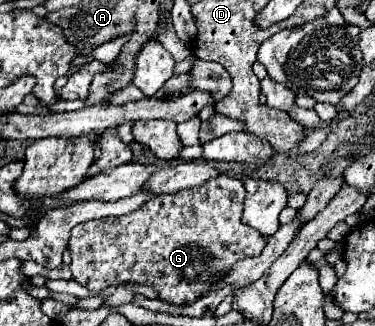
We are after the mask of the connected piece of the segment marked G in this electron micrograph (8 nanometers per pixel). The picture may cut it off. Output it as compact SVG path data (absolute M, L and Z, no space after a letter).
M219 175L205 181L203 185L167 197L155 197L129 215L83 221L75 225L69 239L69 251L73 257L73 279L79 285L87 287L91 295L101 293L111 285L121 285L123 281L135 281L155 287L159 291L159 299L165 303L171 303L175 307L191 305L199 297L203 297L207 289L211 289L211 281L219 277L219 271L227 269L227 265L233 265L243 257L253 257L255 253L261 253L263 245L267 243L263 241L263 237L259 237L259 233L255 233L255 229L247 229L247 225L241 223L243 197L245 189L241 179Z

